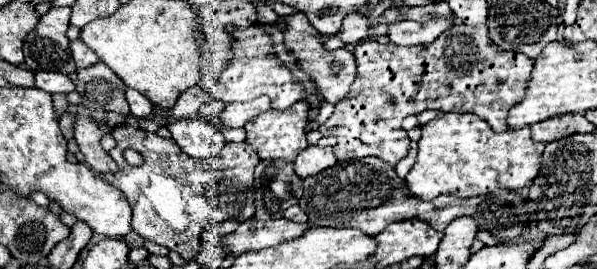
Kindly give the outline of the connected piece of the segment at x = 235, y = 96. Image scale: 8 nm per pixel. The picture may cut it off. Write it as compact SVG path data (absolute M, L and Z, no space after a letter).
M250 26L246 30L238 30L232 34L236 38L236 46L244 46L250 50L250 58L242 58L238 60L238 56L234 56L234 60L230 60L228 68L222 72L220 80L218 80L218 92L216 92L216 98L224 100L226 104L230 102L248 102L256 96L262 96L266 94L270 98L271 107L276 110L286 110L290 108L294 102L302 100L304 98L304 88L298 84L296 78L292 78L290 70L278 60L268 60L264 58L266 54L274 52L272 50L272 42L270 38L266 36L266 32L260 32L258 26Z

